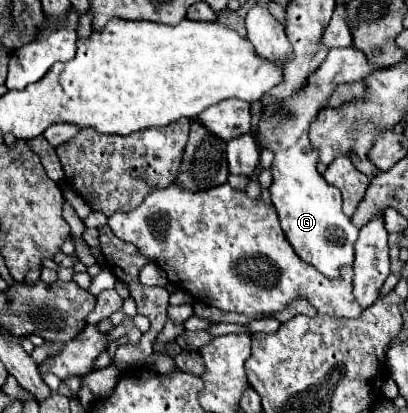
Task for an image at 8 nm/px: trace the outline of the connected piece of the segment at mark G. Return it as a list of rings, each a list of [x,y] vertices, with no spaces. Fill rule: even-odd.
[[[353,46],[329,50],[323,64],[307,78],[305,88],[301,88],[299,94],[293,94],[281,102],[273,100],[273,104],[263,108],[255,132],[261,148],[269,148],[275,154],[271,164],[273,184],[269,192],[273,208],[281,220],[281,230],[297,256],[303,262],[315,266],[327,278],[337,278],[341,266],[353,264],[353,244],[359,230],[341,210],[339,188],[327,184],[325,178],[317,172],[319,154],[309,142],[309,126],[317,118],[319,110],[327,106],[327,100],[339,84],[363,80],[365,74],[375,70],[379,68],[369,64],[365,54]]]

